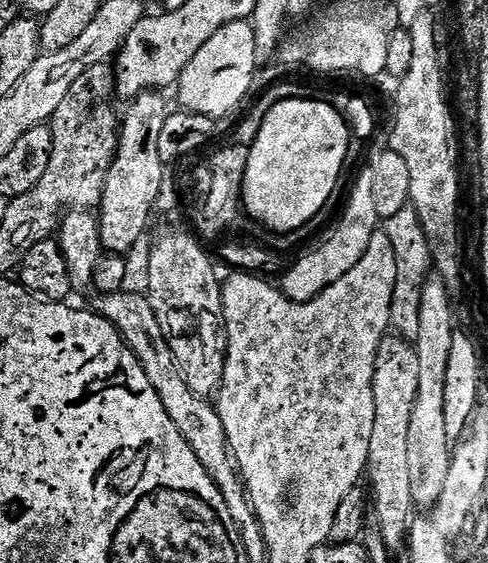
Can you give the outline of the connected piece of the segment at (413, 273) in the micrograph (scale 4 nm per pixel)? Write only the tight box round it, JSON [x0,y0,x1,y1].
[382,203,433,342]

